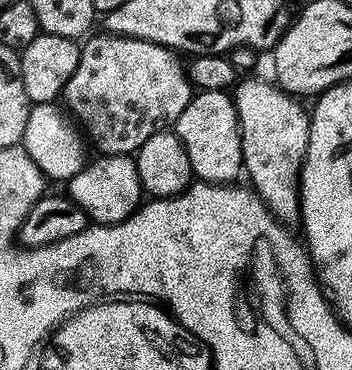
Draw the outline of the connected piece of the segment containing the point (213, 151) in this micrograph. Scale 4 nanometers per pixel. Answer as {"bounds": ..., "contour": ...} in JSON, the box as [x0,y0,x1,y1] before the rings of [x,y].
{"bounds":[174,90,244,184],"contour":[[[200,90],[193,93],[190,104],[186,104],[178,116],[174,132],[190,156],[192,173],[201,182],[232,184],[244,170],[240,122],[236,118],[236,103],[231,93],[222,90]]]}

